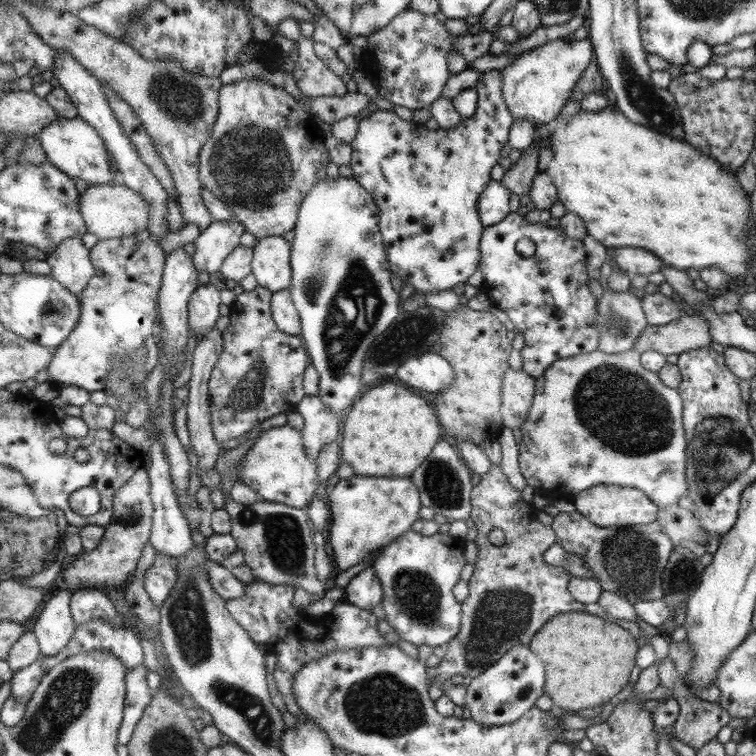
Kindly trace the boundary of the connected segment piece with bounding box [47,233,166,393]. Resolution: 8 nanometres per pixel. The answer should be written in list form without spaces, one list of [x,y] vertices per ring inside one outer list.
[[[145,233],[99,240],[88,253],[94,271],[80,294],[81,310],[77,325],[64,344],[59,346],[47,370],[49,381],[56,387],[75,385],[89,393],[104,390],[108,371],[121,360],[125,360],[125,356],[134,357],[136,362],[145,360],[146,350],[143,340],[152,336],[156,326],[158,318],[156,298],[160,293],[166,254],[155,240]]]

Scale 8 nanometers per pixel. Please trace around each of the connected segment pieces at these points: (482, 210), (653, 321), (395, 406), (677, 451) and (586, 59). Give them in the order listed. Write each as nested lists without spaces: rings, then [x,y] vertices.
[[[492,180],[488,182],[477,202],[480,222],[485,227],[497,224],[507,216],[507,213],[509,213],[507,207],[508,198],[509,191],[500,181]]]
[[[656,292],[653,294],[644,294],[640,300],[642,311],[644,312],[646,322],[651,326],[663,326],[676,318],[679,318],[681,312],[680,305],[676,298],[666,297]]]
[[[397,384],[375,386],[347,414],[341,434],[340,462],[347,462],[355,476],[409,478],[439,438],[437,419],[431,406],[411,390]]]
[[[633,348],[620,353],[605,354],[599,349],[576,357],[560,358],[553,362],[544,372],[543,376],[535,380],[535,396],[528,410],[528,417],[521,425],[521,443],[518,448],[518,467],[525,479],[527,486],[533,486],[537,490],[559,490],[567,494],[576,495],[585,489],[591,489],[595,484],[617,484],[620,487],[639,489],[645,497],[656,503],[657,509],[675,507],[681,497],[688,494],[686,481],[686,440],[682,425],[682,398],[674,388],[667,388],[657,376],[656,372],[645,370],[640,365],[640,354]]]
[[[587,38],[547,41],[538,48],[522,52],[499,71],[502,78],[501,98],[514,120],[527,119],[537,125],[555,121],[592,60],[592,44]]]

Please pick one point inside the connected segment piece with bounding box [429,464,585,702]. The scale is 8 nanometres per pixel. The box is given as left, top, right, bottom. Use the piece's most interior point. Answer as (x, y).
(512, 593)

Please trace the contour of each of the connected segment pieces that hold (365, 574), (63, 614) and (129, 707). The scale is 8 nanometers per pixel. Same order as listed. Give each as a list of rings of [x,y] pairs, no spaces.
[[[368,567],[355,574],[344,588],[344,601],[370,611],[383,600],[383,590],[373,568]]]
[[[69,588],[59,591],[45,603],[34,626],[42,654],[55,656],[65,650],[73,639],[76,625],[72,613],[72,592]]]
[[[139,663],[133,669],[127,671],[127,676],[124,677],[124,682],[127,684],[127,693],[124,698],[123,717],[120,729],[117,731],[117,742],[127,744],[131,740],[132,733],[136,725],[139,724],[143,716],[144,709],[147,708],[149,698],[149,688],[145,682],[145,665]]]

